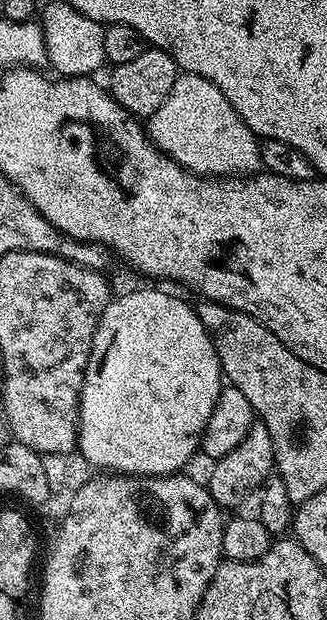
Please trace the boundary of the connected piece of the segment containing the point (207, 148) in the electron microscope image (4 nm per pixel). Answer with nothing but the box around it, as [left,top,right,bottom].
[145,71,260,178]

